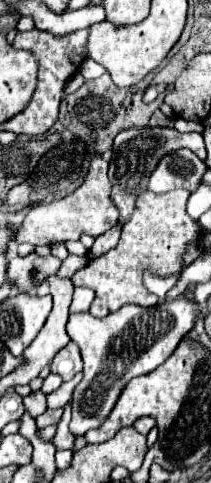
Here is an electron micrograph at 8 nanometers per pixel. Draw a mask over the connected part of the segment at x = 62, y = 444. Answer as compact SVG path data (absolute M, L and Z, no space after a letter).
M66 407L64 417L62 417L62 421L58 423L58 431L56 431L54 439L52 439L52 443L56 445L56 449L72 449L72 447L74 447L76 435L70 433L70 429L68 429L68 421L70 421L70 407Z

